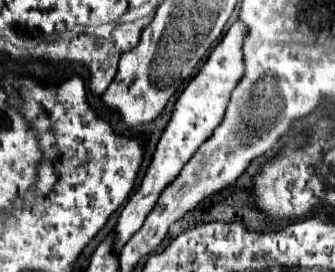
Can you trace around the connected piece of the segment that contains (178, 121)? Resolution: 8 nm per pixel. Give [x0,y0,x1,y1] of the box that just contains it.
[112,21,246,255]

